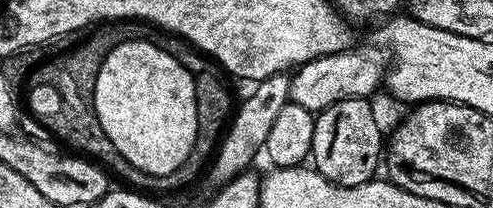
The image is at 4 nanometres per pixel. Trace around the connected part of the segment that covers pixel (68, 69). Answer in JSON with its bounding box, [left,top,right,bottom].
[28,21,158,191]

